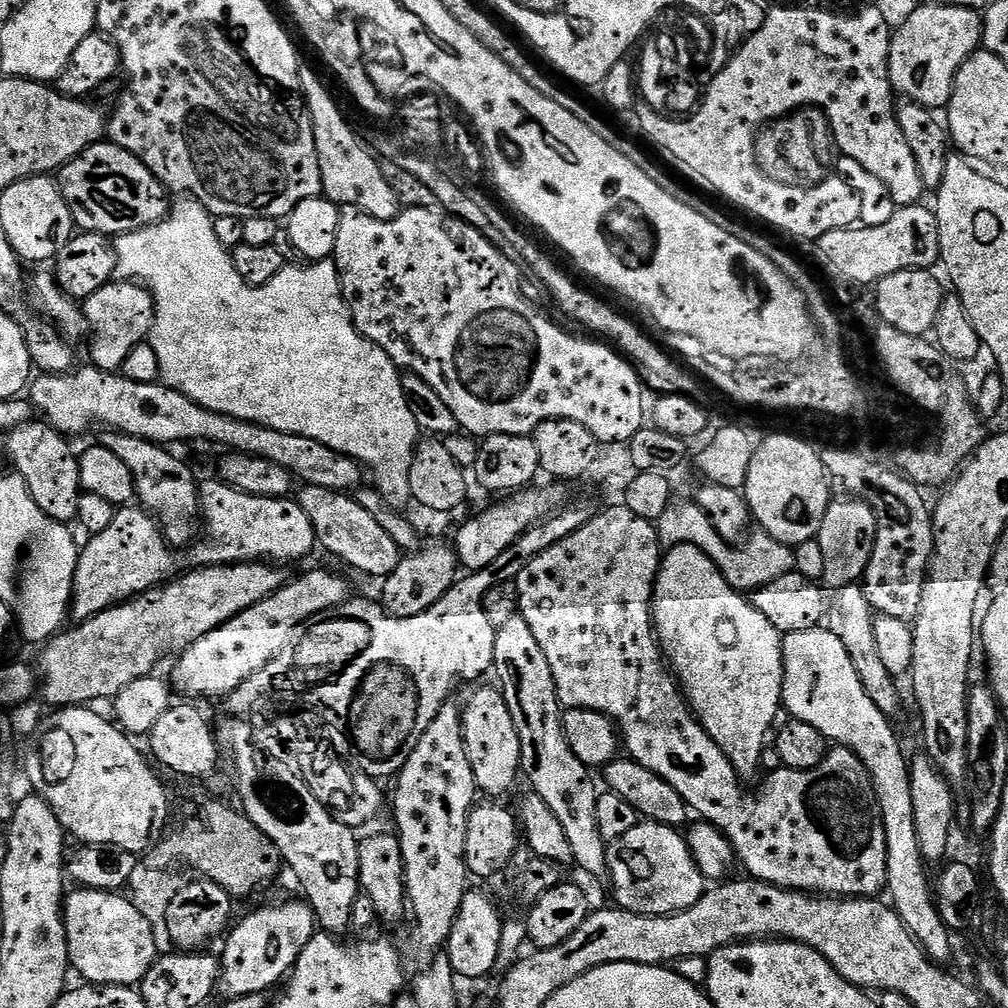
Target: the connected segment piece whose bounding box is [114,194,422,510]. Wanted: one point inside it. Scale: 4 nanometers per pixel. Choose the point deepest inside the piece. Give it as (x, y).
(286, 355)

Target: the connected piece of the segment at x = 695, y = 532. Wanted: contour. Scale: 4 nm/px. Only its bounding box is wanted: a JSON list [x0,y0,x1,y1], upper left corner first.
[658,502,794,590]

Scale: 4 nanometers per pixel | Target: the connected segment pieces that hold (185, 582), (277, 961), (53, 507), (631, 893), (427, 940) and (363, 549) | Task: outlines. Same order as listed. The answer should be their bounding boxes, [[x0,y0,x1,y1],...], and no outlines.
[[38,562,286,709],[220,902,318,999],[4,422,82,522],[608,822,706,916],[390,702,478,947],[296,484,402,580]]

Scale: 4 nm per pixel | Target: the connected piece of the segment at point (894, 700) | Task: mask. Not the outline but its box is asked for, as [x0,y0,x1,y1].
[826,583,900,717]

